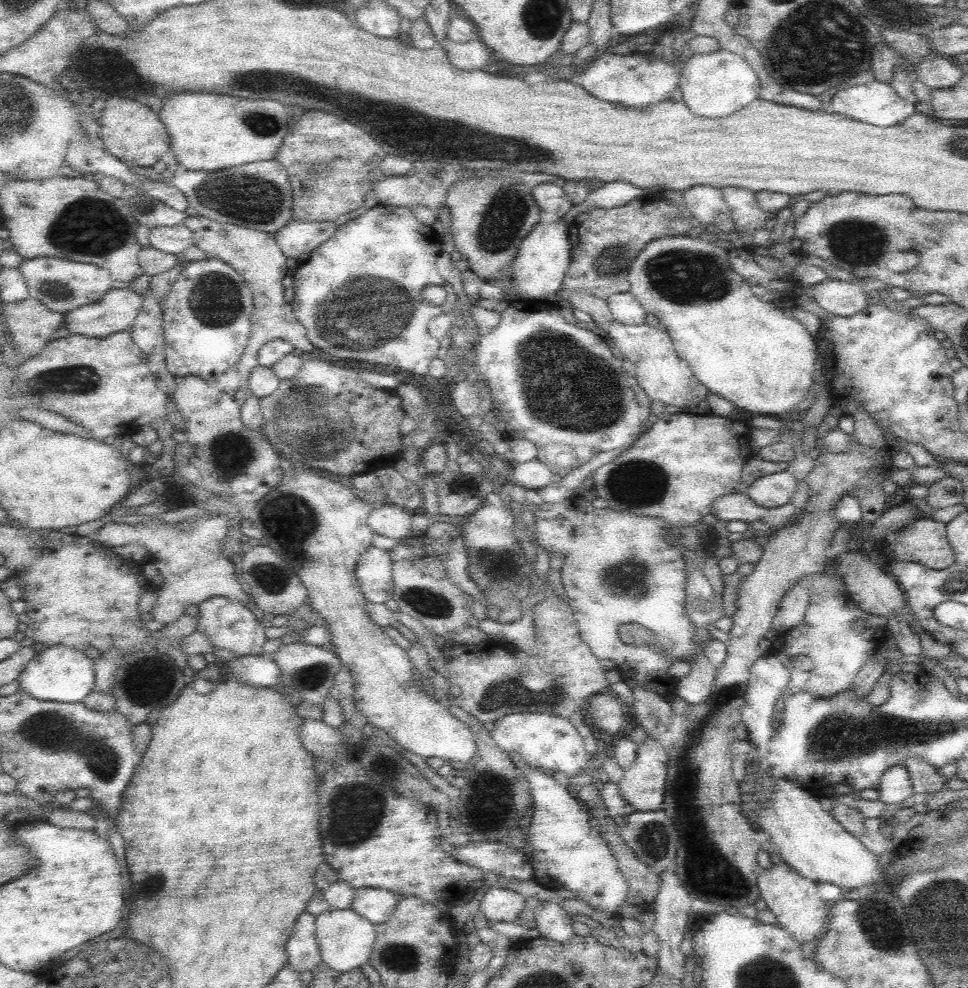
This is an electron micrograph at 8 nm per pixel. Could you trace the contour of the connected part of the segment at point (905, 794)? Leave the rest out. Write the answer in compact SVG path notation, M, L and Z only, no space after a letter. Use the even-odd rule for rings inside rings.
M903 764L888 768L882 775L877 789L880 799L886 804L911 801L914 794L910 775Z

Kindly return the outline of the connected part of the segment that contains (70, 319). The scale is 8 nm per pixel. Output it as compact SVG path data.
M111 288L95 303L85 304L64 314L64 324L72 334L106 338L131 328L142 308L142 295L133 289Z

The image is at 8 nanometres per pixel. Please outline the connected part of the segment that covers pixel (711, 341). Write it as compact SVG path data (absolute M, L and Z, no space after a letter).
M694 234L662 236L652 240L646 248L638 254L638 257L632 262L632 267L628 272L628 282L630 283L629 292L636 297L636 300L646 309L646 312L652 312L659 318L659 324L666 329L666 332L672 339L676 354L688 363L696 380L703 385L710 393L717 394L726 398L738 408L744 408L748 412L756 414L786 414L788 415L801 401L804 401L810 386L812 386L812 373L814 372L814 362L817 355L817 340L812 337L808 330L796 317L786 316L778 306L772 302L764 302L760 297L754 295L750 289L752 285L746 282L730 265L729 252L724 248L718 248L711 241L706 241Z

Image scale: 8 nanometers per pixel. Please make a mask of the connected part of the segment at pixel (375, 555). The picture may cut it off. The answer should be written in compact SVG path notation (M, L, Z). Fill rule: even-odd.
M374 546L368 547L358 559L356 576L368 603L382 604L391 600L394 592L392 563L389 550Z

